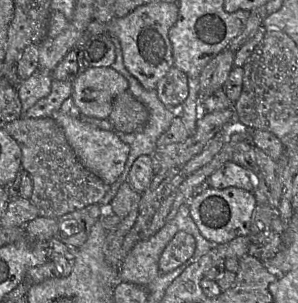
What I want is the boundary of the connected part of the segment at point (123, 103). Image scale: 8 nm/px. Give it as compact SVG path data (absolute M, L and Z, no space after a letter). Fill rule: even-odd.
M126 90L118 94L107 118L118 131L135 133L143 130L149 117L147 107Z

